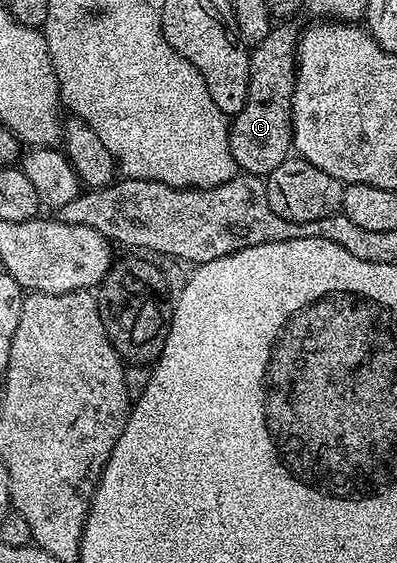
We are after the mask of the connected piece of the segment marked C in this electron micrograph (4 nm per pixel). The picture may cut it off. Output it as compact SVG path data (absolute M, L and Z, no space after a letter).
M274 26L268 38L253 45L250 52L248 98L244 110L232 117L230 126L232 158L243 173L265 178L291 155L294 135L290 115L298 38L299 33L293 32L290 26Z

